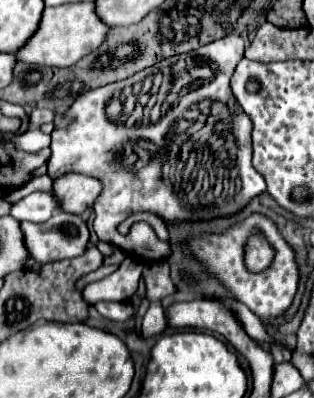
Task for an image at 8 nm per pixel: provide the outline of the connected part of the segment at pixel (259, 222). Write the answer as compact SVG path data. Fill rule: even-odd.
M254 214L248 220L244 220L240 226L232 228L228 234L224 236L210 236L194 239L188 244L188 248L192 255L202 263L205 268L212 270L214 274L218 274L218 278L232 290L232 294L244 302L256 316L260 318L270 318L270 316L280 316L282 312L288 310L288 306L292 304L292 298L296 294L296 286L298 286L298 268L294 262L294 252L292 248L284 242L284 238L280 236L280 232L276 230L276 226L260 216ZM260 230L264 234L264 238L268 242L274 244L274 260L270 262L270 266L262 272L250 272L244 264L244 252L246 252L246 242L252 236L252 232Z

